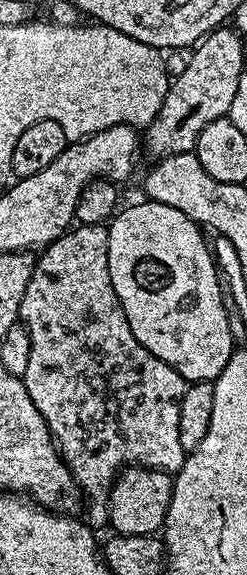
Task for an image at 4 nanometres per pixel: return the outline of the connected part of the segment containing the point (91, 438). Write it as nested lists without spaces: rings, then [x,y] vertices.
[[[75,225],[73,228],[61,234],[55,242],[51,242],[37,255],[34,263],[34,271],[28,280],[28,288],[24,288],[24,298],[20,300],[18,316],[21,325],[26,327],[30,351],[28,352],[28,368],[24,375],[24,381],[28,388],[28,396],[32,396],[32,404],[44,416],[44,420],[50,429],[50,435],[54,437],[58,452],[66,467],[74,474],[74,479],[79,491],[91,502],[90,514],[94,518],[102,518],[106,513],[106,499],[110,497],[110,486],[118,477],[120,471],[128,466],[146,466],[149,470],[164,470],[176,472],[184,464],[188,451],[180,444],[180,400],[184,396],[187,382],[164,360],[152,356],[136,336],[132,336],[132,328],[128,328],[128,316],[124,316],[124,308],[116,296],[116,288],[112,288],[112,276],[108,272],[108,236],[109,229],[105,225],[84,226]]]

